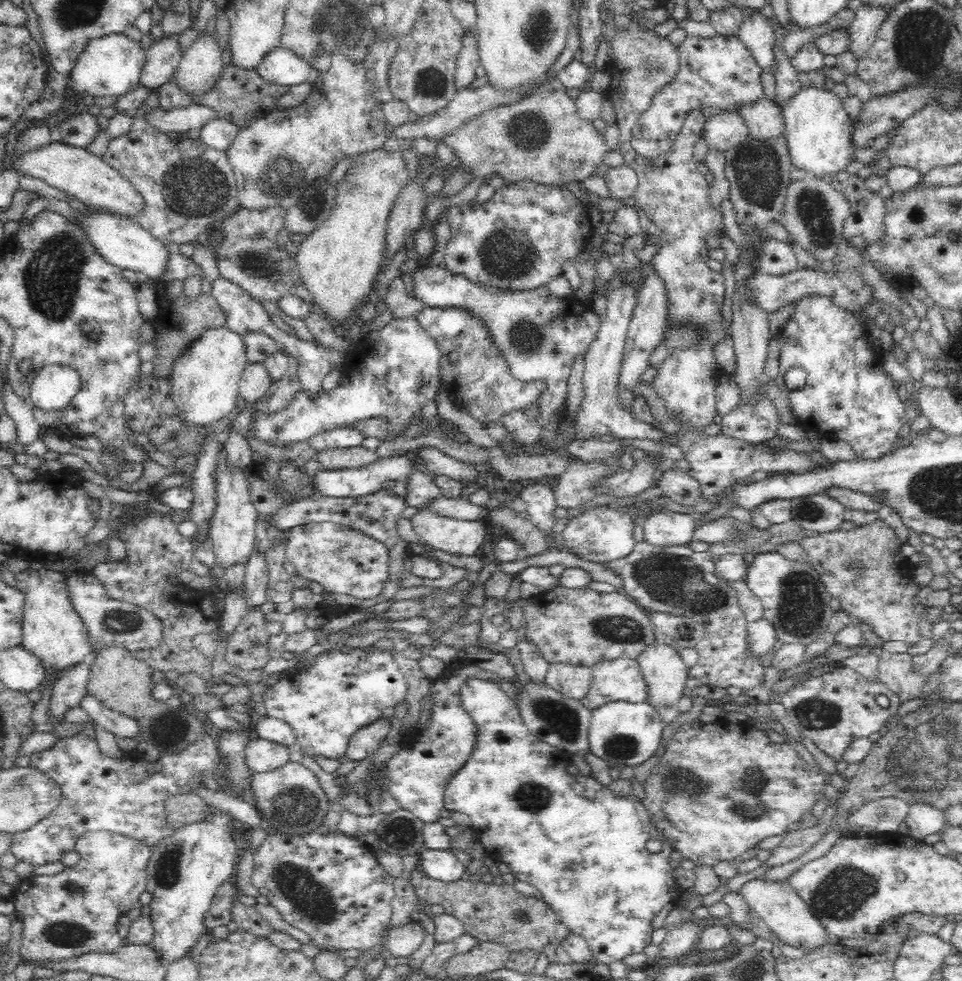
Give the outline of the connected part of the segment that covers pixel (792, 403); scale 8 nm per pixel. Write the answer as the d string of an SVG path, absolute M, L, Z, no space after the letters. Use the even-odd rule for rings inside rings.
M808 296L798 302L796 312L790 316L788 324L781 331L777 338L781 350L776 381L787 409L795 416L796 424L804 432L816 431L820 437L845 440L860 459L877 459L888 453L892 444L899 441L906 431L906 404L898 396L897 383L882 369L884 353L876 351L870 345L866 329L860 321L846 310L836 307L830 297ZM792 367L806 370L807 381L804 388L790 390L784 384L783 376Z

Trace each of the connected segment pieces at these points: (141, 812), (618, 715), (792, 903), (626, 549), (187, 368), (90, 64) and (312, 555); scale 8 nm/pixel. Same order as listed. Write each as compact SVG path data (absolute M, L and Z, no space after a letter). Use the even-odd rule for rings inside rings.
M92 720L84 723L83 730L78 734L61 738L52 748L30 755L30 767L46 774L54 784L62 788L63 800L49 816L28 831L14 834L9 852L12 852L18 861L31 864L33 867L49 862L60 862L66 852L75 850L75 842L86 832L106 831L134 838L146 846L154 847L164 838L174 836L176 832L176 829L168 824L166 800L178 794L195 794L193 790L195 783L204 784L204 779L213 778L217 774L221 757L217 752L214 738L208 734L209 729L202 732L202 736L184 751L172 755L160 752L159 759L149 762L140 751L132 750L131 746L123 752L121 759L103 754L96 741L93 723Z
M616 700L614 702L603 704L591 710L591 719L589 724L588 742L589 749L594 755L604 759L610 766L632 766L646 762L660 746L660 738L662 738L662 728L664 723L658 715L658 711L648 702L626 702L624 700Z
M756 877L746 882L738 893L744 898L748 907L760 915L760 918L766 922L770 930L782 943L796 946L796 948L804 948L804 950L814 950L822 944L836 944L841 942L840 938L828 933L814 913L806 907L806 904L798 897L794 888L787 882L782 880L769 880L767 878Z
M609 504L591 506L586 511L568 519L562 531L565 544L571 552L578 553L583 560L594 563L608 563L624 559L633 552L637 543L632 535L634 517L627 512L627 506L609 507Z
M210 328L194 340L189 348L172 365L168 376L170 396L179 410L178 416L189 427L200 426L209 429L210 425L229 414L237 406L239 380L248 364L243 336L228 328Z
M113 33L92 39L79 54L76 66L69 73L74 94L88 92L92 96L122 96L140 83L142 68L146 59L146 49L140 40L132 40L126 33Z
M332 521L308 522L288 529L286 562L294 565L300 576L316 580L332 594L348 594L360 600L374 599L388 580L389 551L361 531Z

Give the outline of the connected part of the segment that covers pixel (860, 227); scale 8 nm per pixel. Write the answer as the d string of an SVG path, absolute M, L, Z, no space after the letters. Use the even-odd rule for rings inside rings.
M842 170L832 176L831 185L850 203L850 212L844 218L843 238L851 241L860 235L866 244L872 244L882 240L884 234L885 198L870 191L864 181L858 175Z

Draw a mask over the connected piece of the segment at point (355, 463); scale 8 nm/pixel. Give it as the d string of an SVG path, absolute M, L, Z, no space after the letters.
M362 445L352 448L324 449L322 452L317 452L315 457L318 458L321 468L324 469L365 467L380 459L375 450Z

